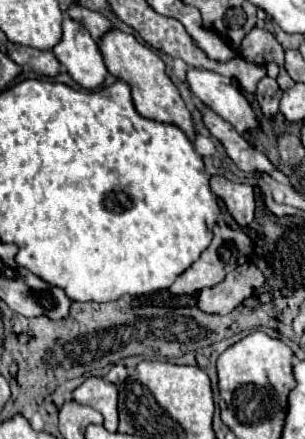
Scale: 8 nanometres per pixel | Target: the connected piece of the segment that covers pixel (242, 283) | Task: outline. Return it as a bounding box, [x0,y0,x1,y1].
[197,263,265,315]

